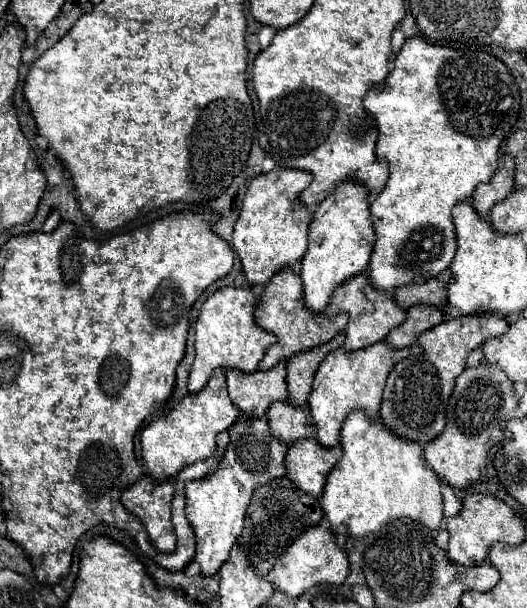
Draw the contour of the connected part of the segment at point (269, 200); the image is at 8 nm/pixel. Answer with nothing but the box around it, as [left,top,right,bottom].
[232,168,312,284]

